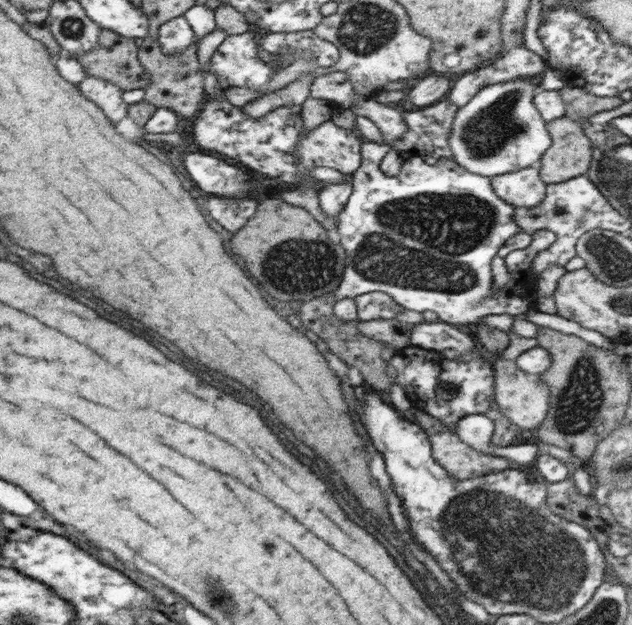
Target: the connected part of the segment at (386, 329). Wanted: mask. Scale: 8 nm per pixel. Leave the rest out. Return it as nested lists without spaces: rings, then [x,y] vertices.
[[[396,318],[358,321],[357,328],[361,334],[392,345],[401,350],[410,345],[411,331],[414,324],[401,322]]]

